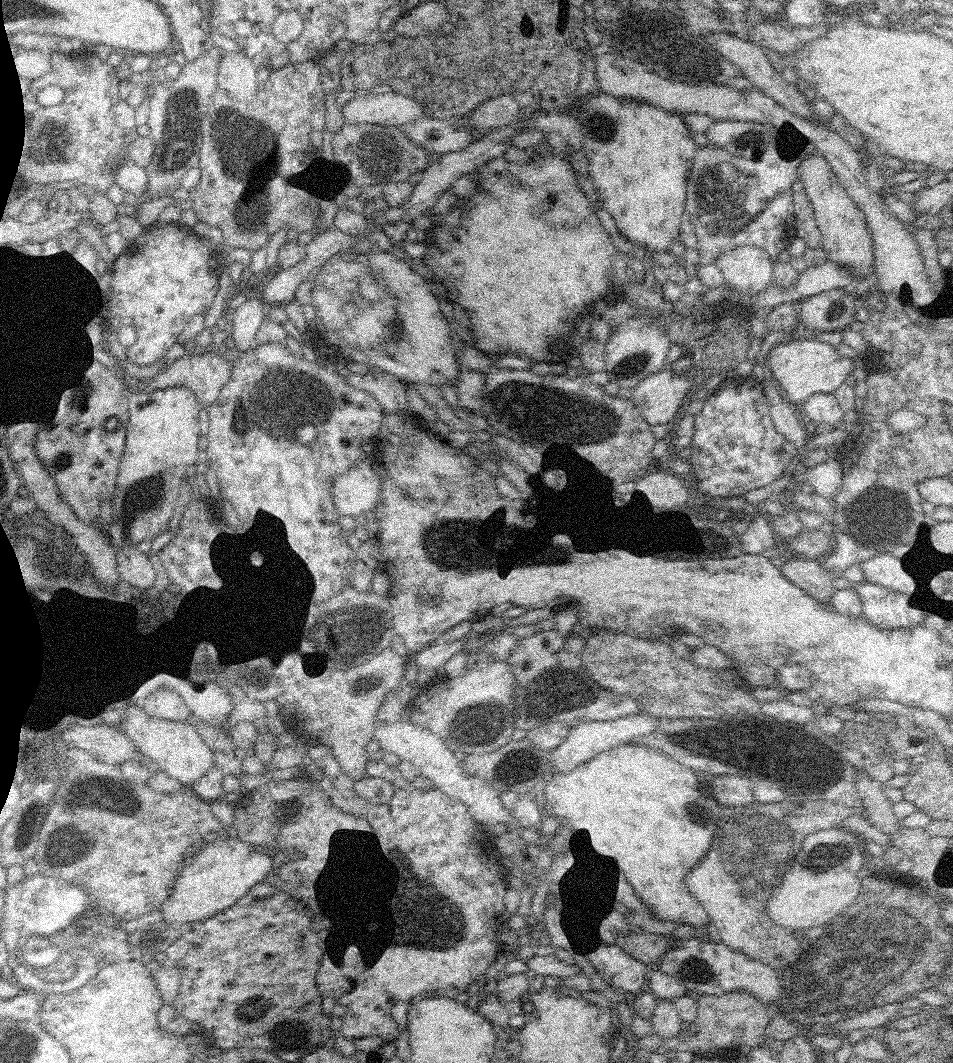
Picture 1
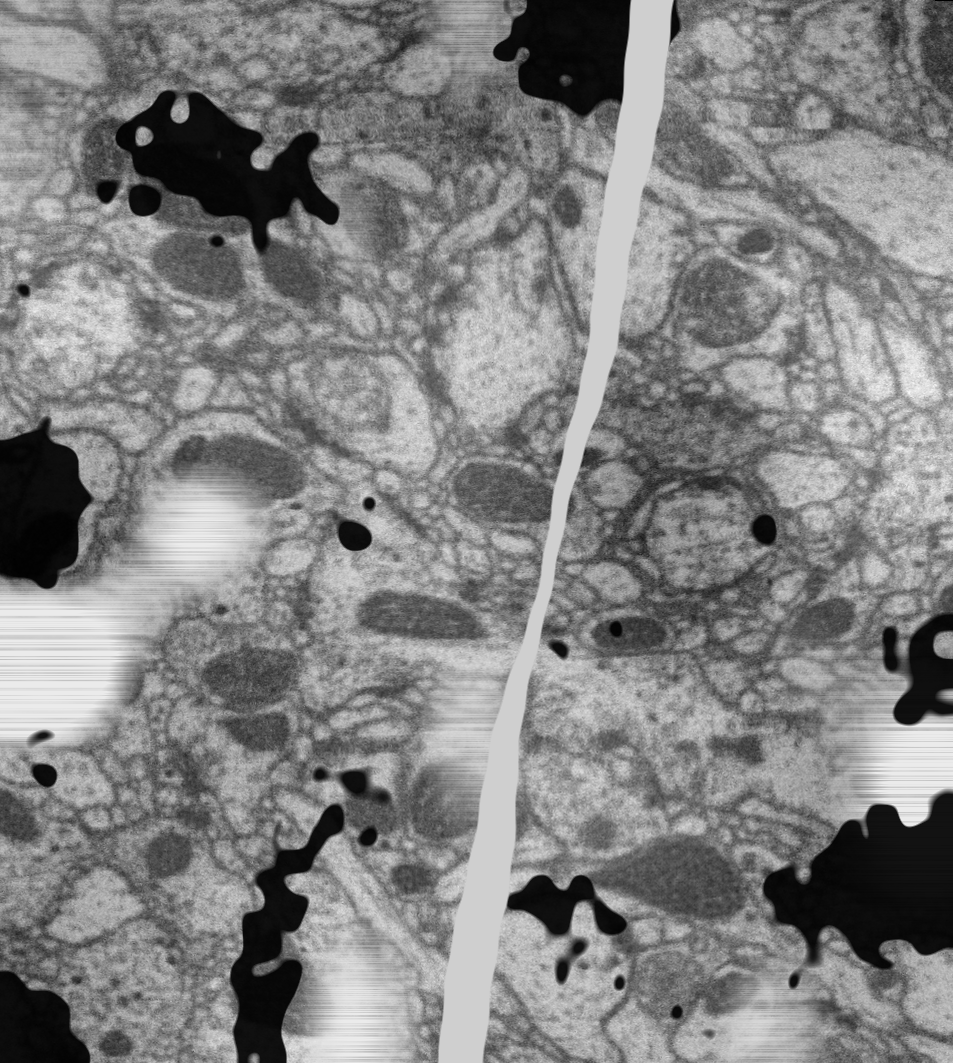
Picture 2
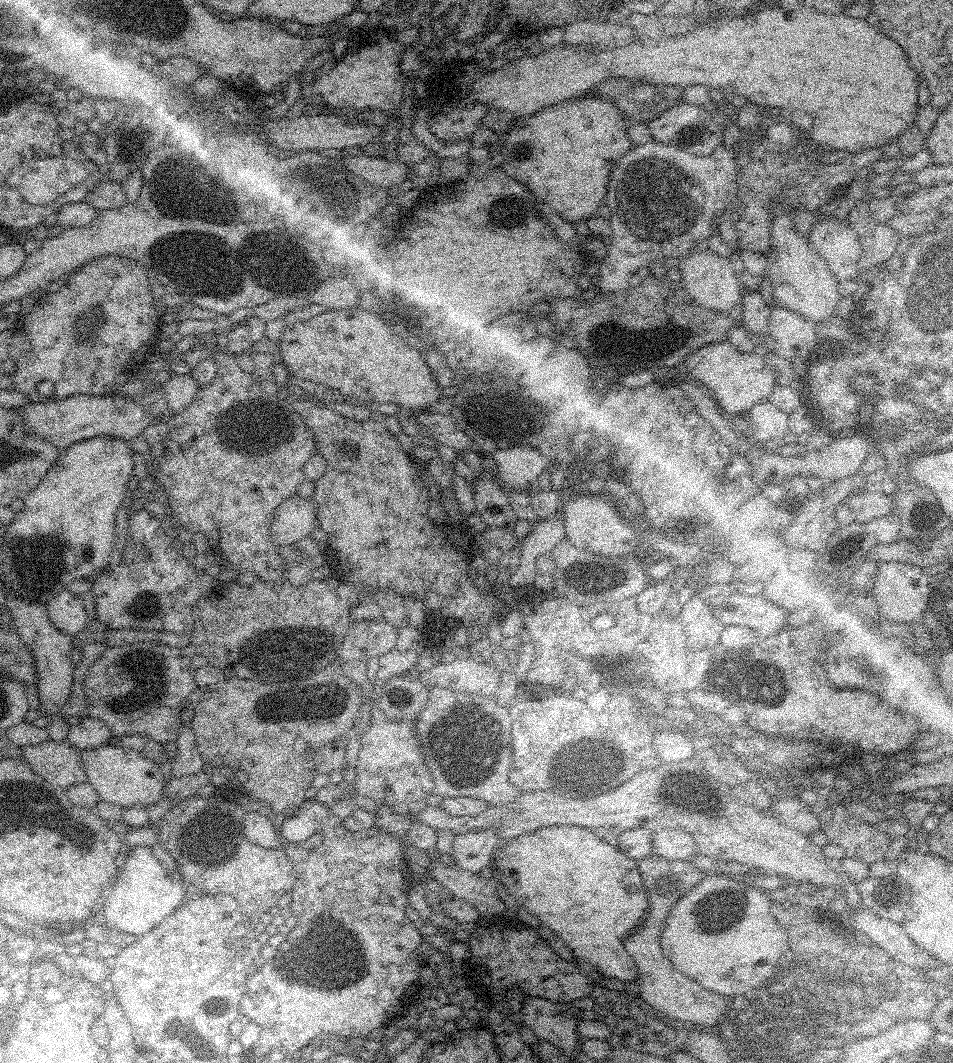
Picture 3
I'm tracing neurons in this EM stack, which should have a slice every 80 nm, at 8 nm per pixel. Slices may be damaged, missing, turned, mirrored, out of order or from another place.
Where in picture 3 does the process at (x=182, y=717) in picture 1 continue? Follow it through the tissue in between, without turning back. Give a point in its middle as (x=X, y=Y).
(x=91, y=733)

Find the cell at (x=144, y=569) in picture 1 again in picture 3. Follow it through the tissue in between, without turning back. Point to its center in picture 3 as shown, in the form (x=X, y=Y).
(x=67, y=612)

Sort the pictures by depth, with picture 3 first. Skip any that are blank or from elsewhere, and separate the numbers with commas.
3, 2, 1

